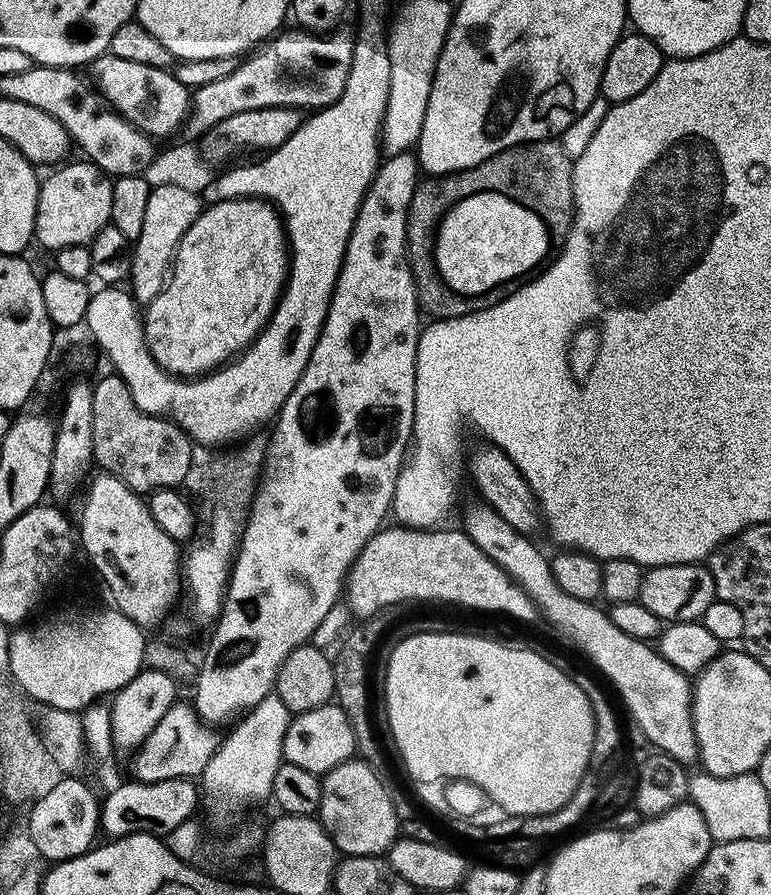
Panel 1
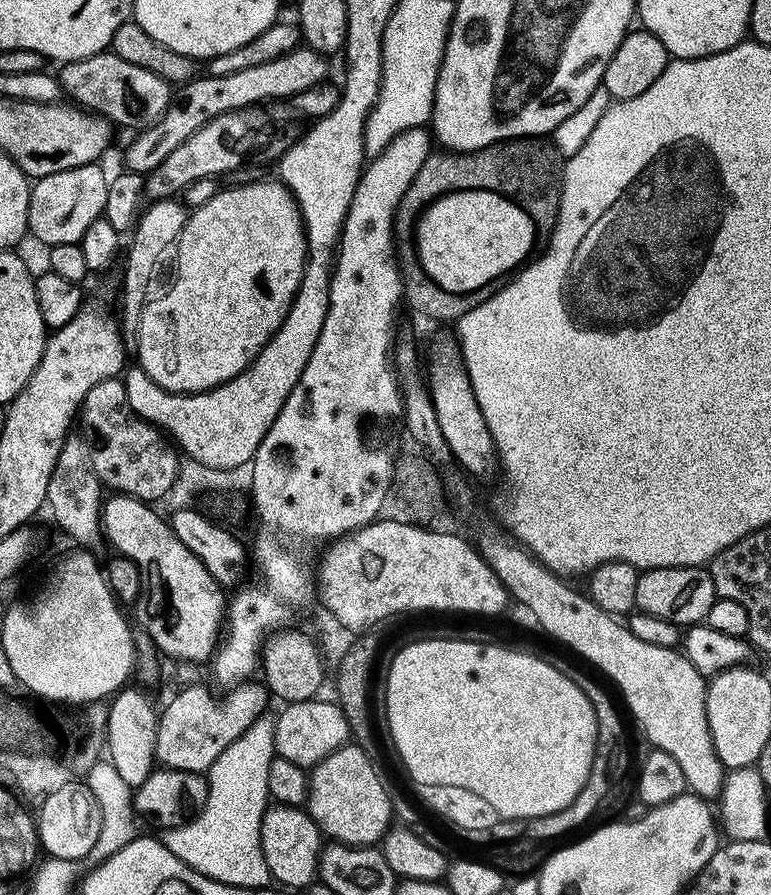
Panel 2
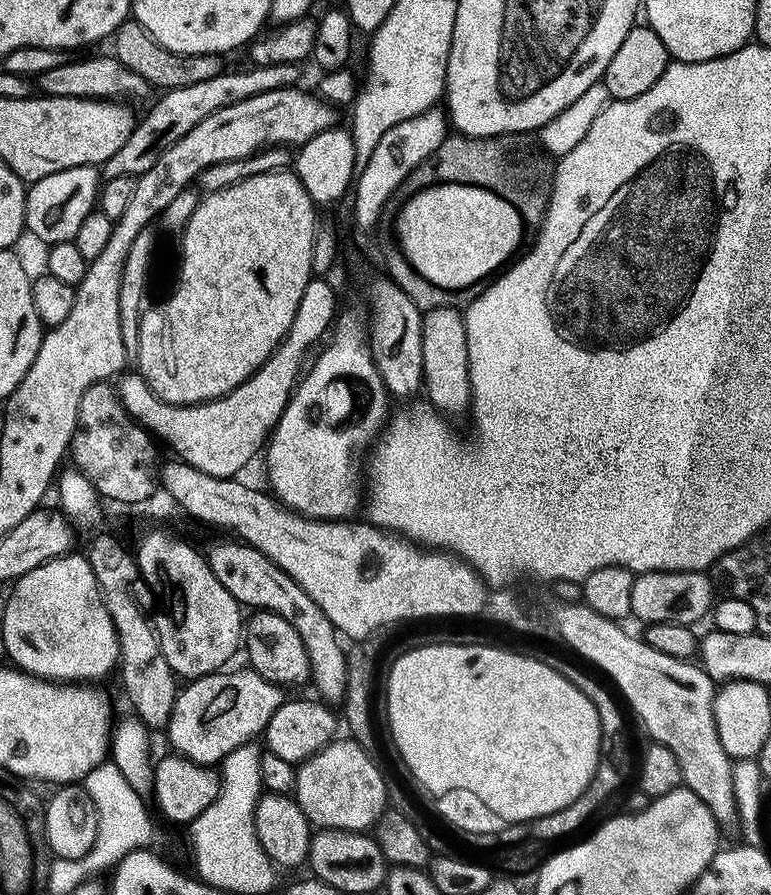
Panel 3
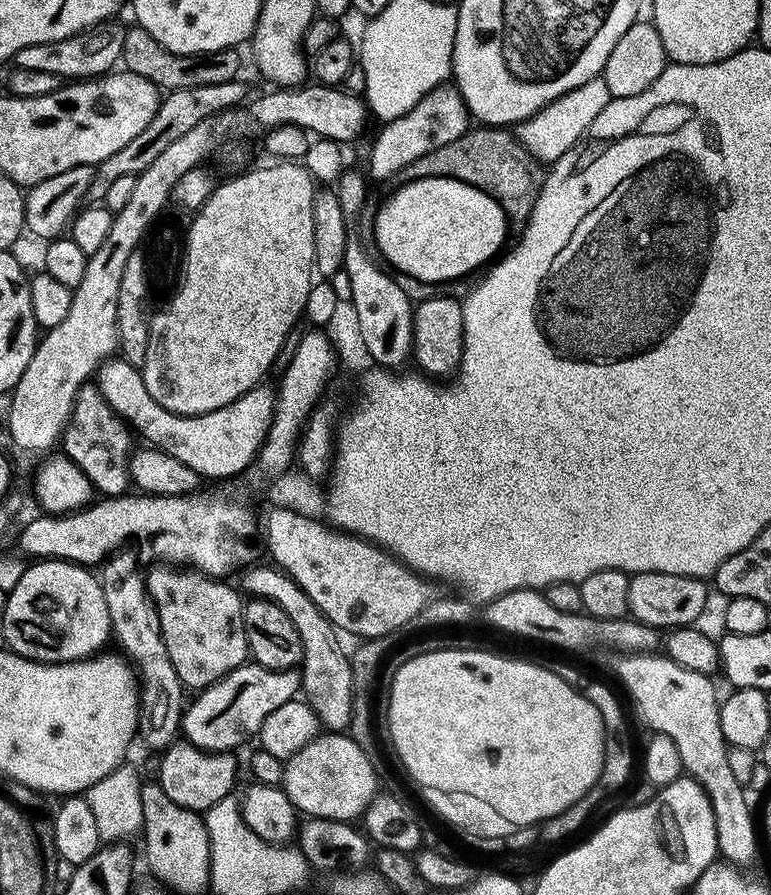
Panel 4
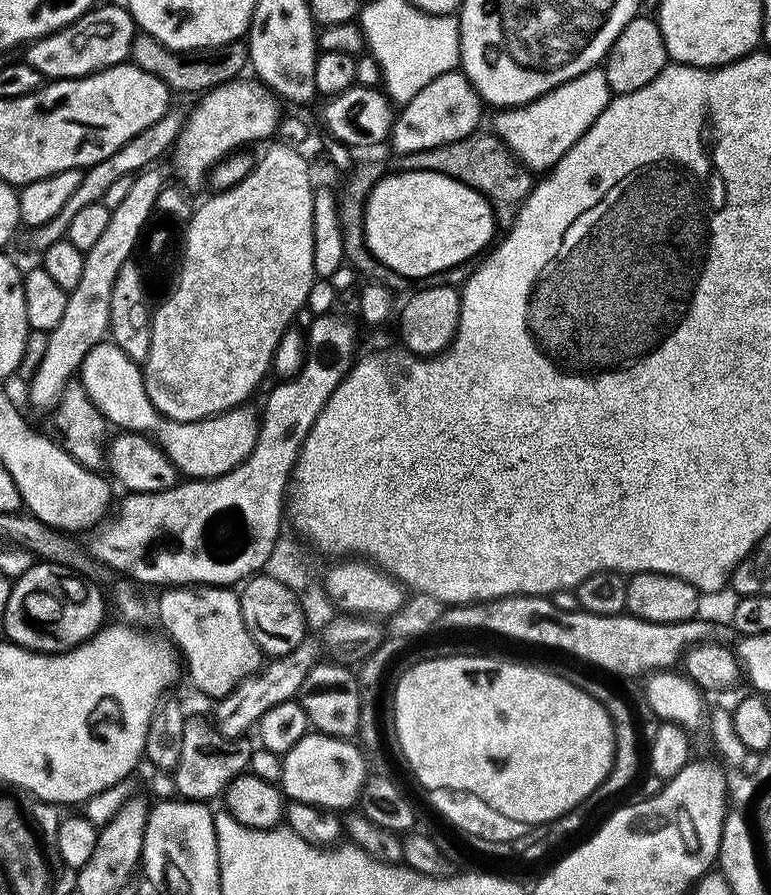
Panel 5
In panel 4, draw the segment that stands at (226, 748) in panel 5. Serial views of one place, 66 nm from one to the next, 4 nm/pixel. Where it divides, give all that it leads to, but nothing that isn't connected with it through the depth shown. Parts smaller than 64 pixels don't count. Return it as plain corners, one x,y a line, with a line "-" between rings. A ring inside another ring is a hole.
177,742
164,749
160,760
160,784
170,802
178,802
191,812
205,813
222,798
233,795
236,784
236,760
232,752
207,752
187,742

